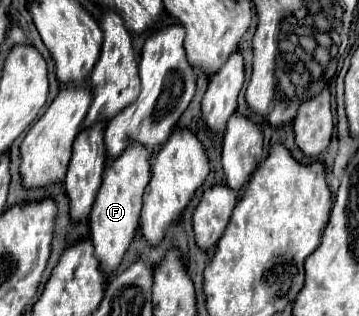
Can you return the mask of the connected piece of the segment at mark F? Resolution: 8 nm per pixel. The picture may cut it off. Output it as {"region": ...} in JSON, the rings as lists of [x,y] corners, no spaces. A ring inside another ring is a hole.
{"region":[[[130,140],[126,150],[104,168],[102,186],[90,212],[90,238],[96,250],[96,258],[100,260],[100,266],[106,274],[112,274],[120,266],[124,252],[140,228],[142,198],[150,182],[150,158],[152,150],[146,150],[146,146]]]}

